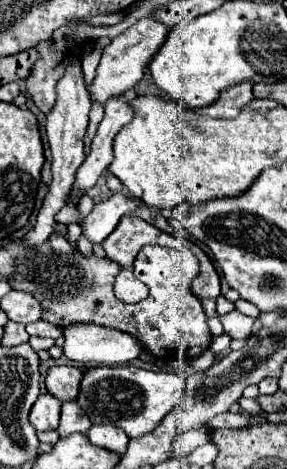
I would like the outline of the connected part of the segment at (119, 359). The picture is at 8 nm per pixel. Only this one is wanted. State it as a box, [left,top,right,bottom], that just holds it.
[63,323,145,365]

